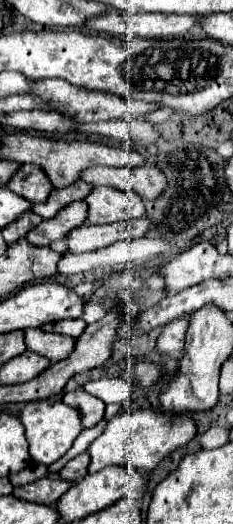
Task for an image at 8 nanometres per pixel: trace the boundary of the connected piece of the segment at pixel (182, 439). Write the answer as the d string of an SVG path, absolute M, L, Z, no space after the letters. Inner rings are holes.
M154 409L122 411L114 415L114 419L106 425L100 437L96 437L90 443L88 453L92 461L88 471L96 473L106 465L126 465L126 467L140 467L142 471L152 471L166 455L176 451L180 445L186 445L194 435L196 435L196 425L188 415L166 415Z

